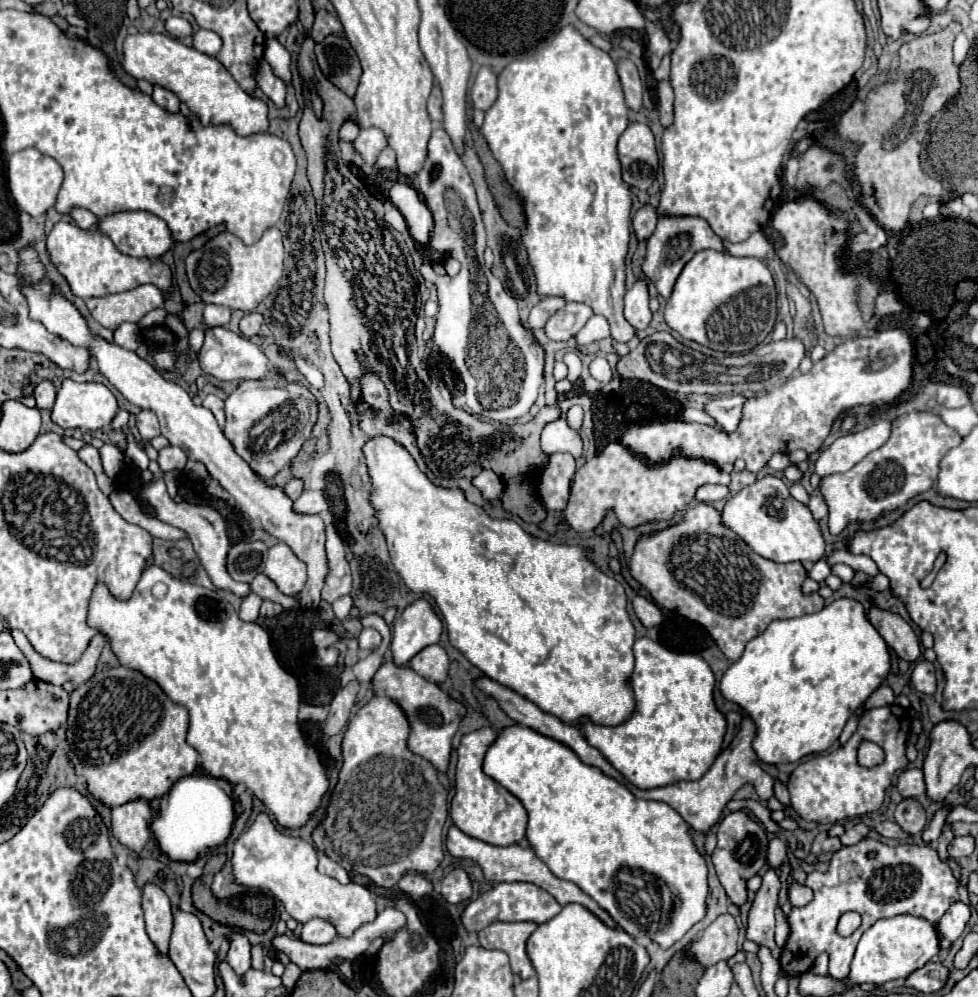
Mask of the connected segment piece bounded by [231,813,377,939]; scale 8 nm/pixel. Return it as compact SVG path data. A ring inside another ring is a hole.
M257 815L255 823L241 833L233 847L233 875L239 885L248 889L271 891L275 900L281 901L287 913L307 923L313 917L329 921L339 937L351 937L363 923L371 923L377 917L377 905L373 893L357 883L341 885L337 879L325 877L317 871L317 851L299 837L281 833L271 823L269 815Z

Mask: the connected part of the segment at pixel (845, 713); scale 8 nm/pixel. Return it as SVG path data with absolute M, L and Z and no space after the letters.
M843 597L817 613L773 621L759 637L747 643L741 659L727 669L721 679L721 693L725 699L743 707L757 725L753 749L759 761L773 765L793 763L805 755L827 751L839 739L849 717L887 679L889 671L889 649L871 625L867 609L859 601Z

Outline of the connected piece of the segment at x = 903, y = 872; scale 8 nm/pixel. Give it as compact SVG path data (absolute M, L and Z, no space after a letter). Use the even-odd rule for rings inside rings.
M865 837L857 845L841 847L833 853L827 873L819 877L807 875L807 887L813 889L813 901L801 909L791 911L791 937L781 953L781 969L789 975L801 975L809 971L819 953L829 955L829 977L843 981L849 977L855 947L863 931L867 931L877 919L911 913L925 917L931 923L939 923L943 913L959 899L957 879L953 869L943 863L931 845L895 845L889 847L877 839ZM875 851L877 857L869 859L867 853ZM845 911L857 911L863 917L861 927L851 937L839 937L835 927L837 919Z

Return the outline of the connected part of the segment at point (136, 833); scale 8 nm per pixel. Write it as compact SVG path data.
M133 799L113 809L113 833L125 847L141 851L151 837L153 813L147 799Z

